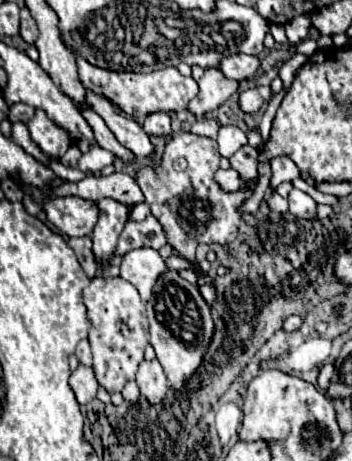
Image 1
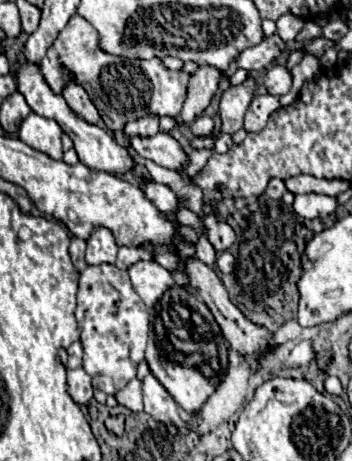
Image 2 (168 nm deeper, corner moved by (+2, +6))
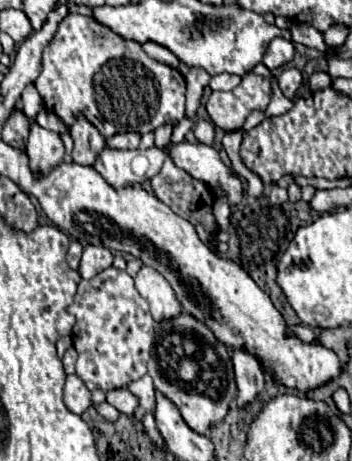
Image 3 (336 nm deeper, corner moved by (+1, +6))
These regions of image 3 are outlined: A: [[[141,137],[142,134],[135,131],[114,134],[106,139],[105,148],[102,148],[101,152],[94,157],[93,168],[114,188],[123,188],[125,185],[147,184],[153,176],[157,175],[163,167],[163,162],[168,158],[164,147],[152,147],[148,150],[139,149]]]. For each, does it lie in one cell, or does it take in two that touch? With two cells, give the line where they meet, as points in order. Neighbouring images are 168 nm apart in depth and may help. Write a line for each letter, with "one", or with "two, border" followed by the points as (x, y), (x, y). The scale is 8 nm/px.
A: two, border (105, 145), (116, 148), (138, 148)

